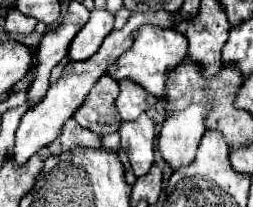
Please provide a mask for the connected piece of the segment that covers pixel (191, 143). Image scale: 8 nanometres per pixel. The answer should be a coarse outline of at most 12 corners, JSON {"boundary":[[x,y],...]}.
{"boundary":[[189,105],[163,123],[157,149],[173,171],[193,161],[205,109]]}

